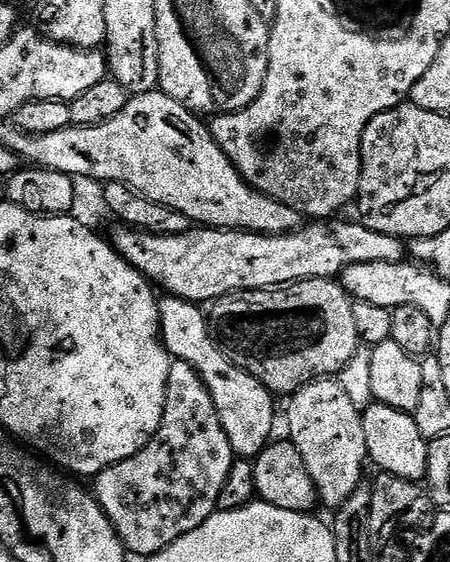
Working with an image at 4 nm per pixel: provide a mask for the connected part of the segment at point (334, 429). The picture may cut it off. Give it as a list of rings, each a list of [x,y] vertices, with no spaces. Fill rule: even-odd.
[[[333,377],[319,378],[317,382],[302,386],[295,394],[289,395],[288,402],[288,441],[300,456],[304,456],[308,476],[312,476],[316,484],[321,505],[331,508],[342,506],[344,500],[363,485],[362,469],[368,466],[362,411],[352,404],[352,396],[344,392],[341,381]]]

